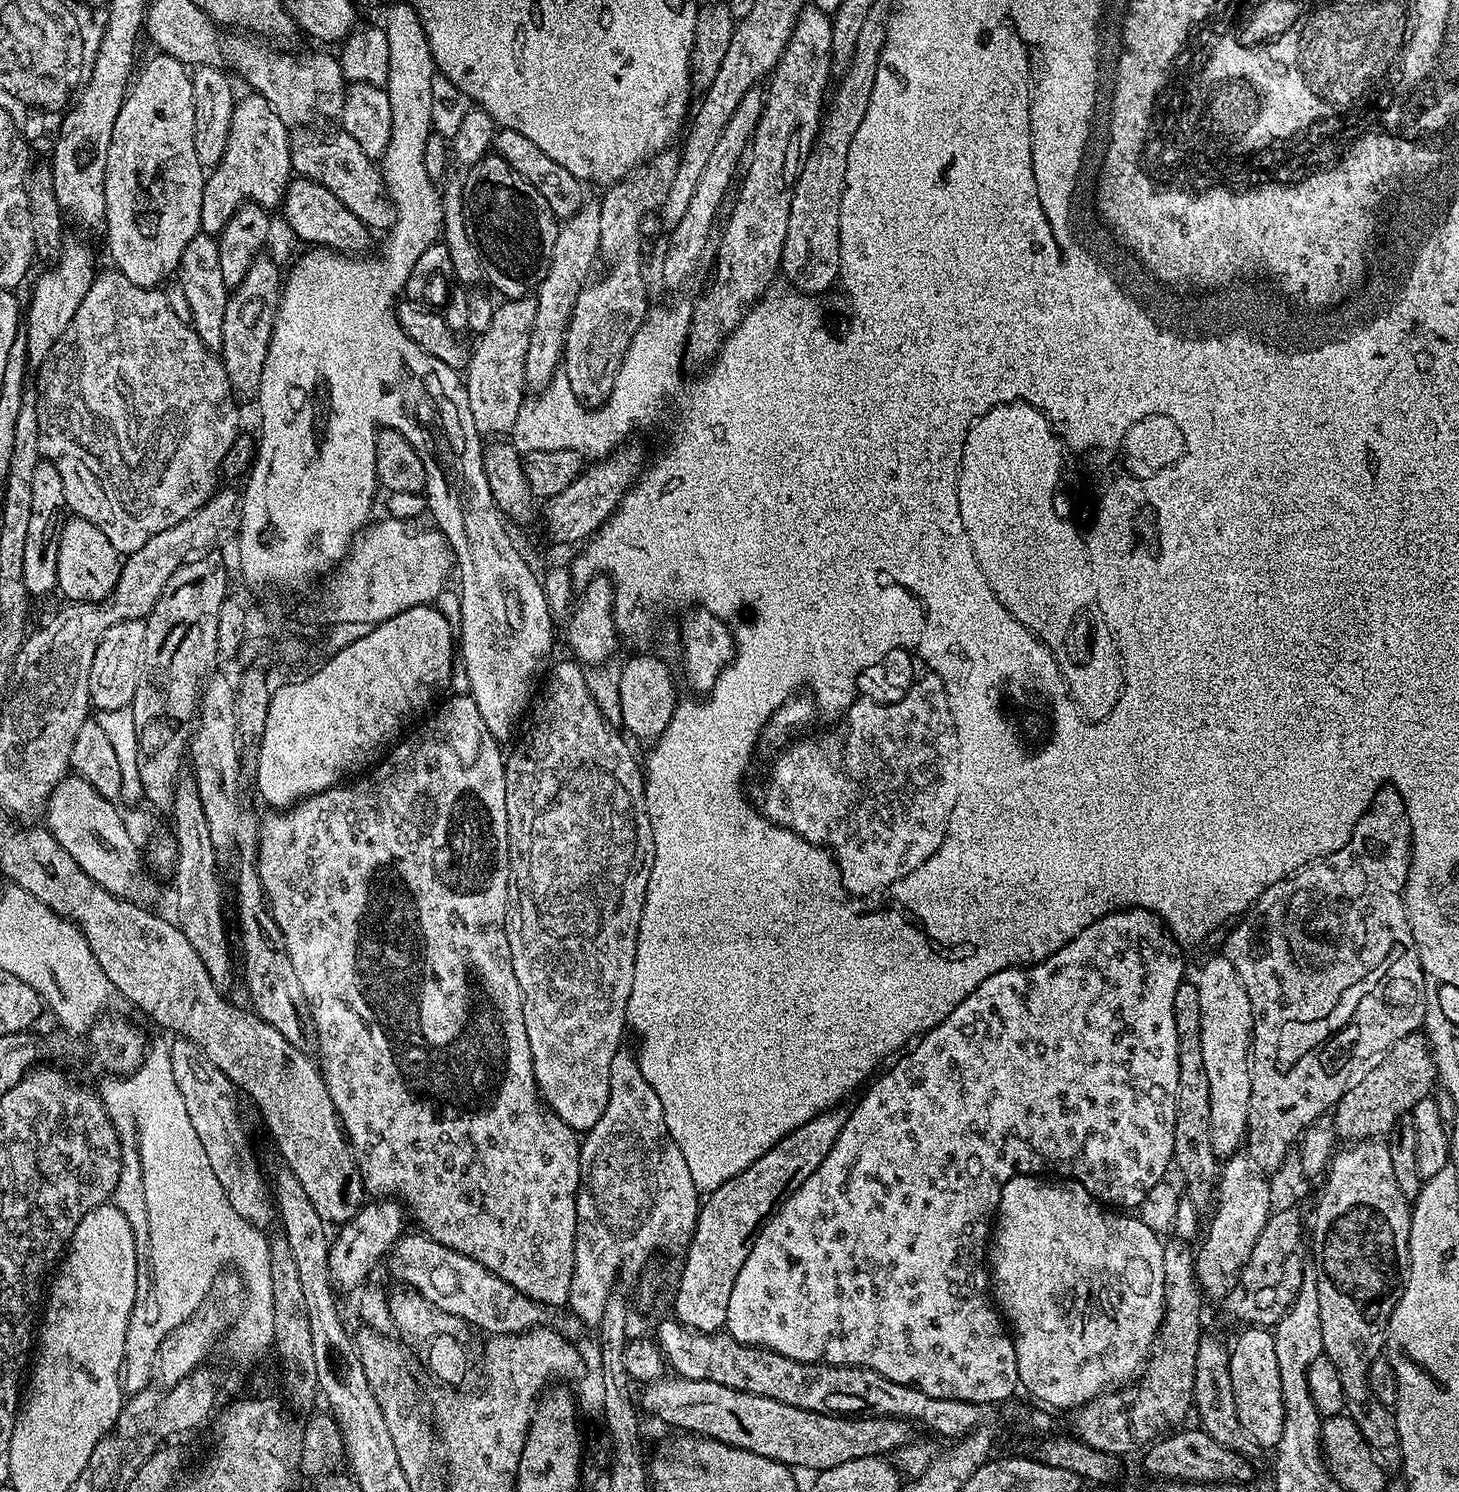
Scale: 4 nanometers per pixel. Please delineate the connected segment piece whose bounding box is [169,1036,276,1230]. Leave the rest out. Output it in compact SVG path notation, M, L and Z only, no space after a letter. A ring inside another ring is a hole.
M181 1036L174 1040L169 1043L174 1080L181 1091L186 1114L205 1147L206 1158L234 1210L255 1228L266 1230L272 1220L275 1221L276 1209L238 1116L232 1094L234 1086L225 1072L201 1050L200 1044Z

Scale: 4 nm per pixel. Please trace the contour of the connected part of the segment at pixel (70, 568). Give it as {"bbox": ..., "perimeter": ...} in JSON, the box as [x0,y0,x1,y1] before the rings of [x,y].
{"bbox":[57,516,120,603],"perimeter":[[[77,516],[70,518],[61,525],[57,537],[57,589],[73,603],[100,603],[109,596],[120,577],[120,553],[92,522]]]}

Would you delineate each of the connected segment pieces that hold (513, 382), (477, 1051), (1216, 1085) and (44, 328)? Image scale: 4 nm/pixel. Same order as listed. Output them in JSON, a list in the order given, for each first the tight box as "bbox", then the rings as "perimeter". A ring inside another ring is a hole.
[{"bbox":[464,295,537,436],"perimeter":[[[533,295],[520,299],[505,299],[494,309],[492,320],[486,332],[479,335],[476,346],[471,349],[468,364],[464,370],[464,385],[467,390],[467,405],[479,435],[502,436],[509,433],[516,424],[517,415],[523,407],[524,360],[529,332],[533,328],[537,302]]]},{"bbox":[256,695,580,1309],"perimeter":[[[472,695],[452,696],[438,704],[436,713],[421,728],[414,729],[369,776],[361,775],[356,778],[361,780],[348,782],[353,784],[345,783],[305,796],[287,810],[264,816],[259,821],[256,870],[271,918],[280,931],[282,947],[288,953],[290,966],[294,966],[303,1007],[306,1012],[308,1007],[312,1015],[316,1040],[320,1043],[324,1081],[340,1116],[340,1127],[352,1145],[365,1189],[369,1193],[376,1192],[372,1194],[395,1194],[406,1205],[411,1219],[413,1216],[434,1242],[476,1259],[486,1270],[551,1309],[559,1304],[567,1305],[574,1278],[580,1140],[571,1126],[547,1111],[519,1112],[516,1109],[531,1102],[528,1092],[535,1093],[537,1083],[532,1075],[522,994],[518,990],[518,978],[514,978],[504,929],[508,909],[504,752],[483,722]]]},{"bbox":[1194,954,1252,1158],"perimeter":[[[1217,954],[1212,956],[1200,968],[1200,973],[1194,977],[1194,983],[1198,990],[1198,1006],[1202,1008],[1202,1063],[1206,1065],[1206,1078],[1210,1082],[1210,1142],[1214,1142],[1214,1154],[1218,1158],[1227,1158],[1237,1155],[1245,1141],[1248,1130],[1248,1107],[1250,1106],[1250,1090],[1252,1089],[1252,1070],[1250,1067],[1250,1049],[1252,1046],[1252,1011],[1250,1010],[1250,998],[1230,963],[1227,956]]]},{"bbox":[22,243,94,366],"perimeter":[[[65,243],[56,257],[49,272],[44,272],[32,288],[32,297],[28,300],[28,325],[23,325],[22,334],[26,338],[28,364],[38,366],[50,352],[50,346],[58,342],[62,330],[70,326],[70,318],[78,314],[86,290],[90,290],[94,272],[88,269],[88,260],[84,257],[84,248],[80,244]],[[53,267],[53,268],[52,268]]]}]

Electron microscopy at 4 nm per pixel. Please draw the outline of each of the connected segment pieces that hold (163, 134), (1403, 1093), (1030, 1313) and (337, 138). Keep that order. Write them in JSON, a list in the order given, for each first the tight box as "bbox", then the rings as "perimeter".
[{"bbox":[104,54,206,288],"perimeter":[[[156,54],[138,76],[139,72],[110,134],[104,219],[115,271],[126,274],[134,286],[154,288],[179,269],[184,247],[200,232],[206,172],[194,154],[194,90],[189,69],[173,56]]]},{"bbox":[1334,1035,1438,1142],"perimeter":[[[1423,1035],[1402,1038],[1354,1086],[1342,1094],[1334,1109],[1334,1127],[1337,1137],[1349,1136],[1349,1141],[1363,1142],[1369,1138],[1384,1138],[1392,1127],[1411,1113],[1416,1103],[1433,1095],[1432,1083],[1437,1083],[1438,1069],[1433,1049]]]},{"bbox":[990,1174,1165,1405],"perimeter":[[[1033,1174],[1033,1175],[1030,1175],[1030,1176],[1022,1176],[1022,1175],[1019,1175],[1019,1176],[1012,1176],[1012,1177],[1011,1177],[1011,1178],[1010,1178],[1010,1182],[1006,1182],[1006,1186],[1002,1186],[1002,1194],[1001,1194],[1001,1195],[1000,1195],[1000,1206],[999,1206],[999,1208],[997,1208],[997,1210],[996,1210],[996,1215],[995,1215],[995,1217],[994,1217],[994,1231],[993,1231],[993,1232],[992,1232],[992,1233],[991,1233],[991,1236],[990,1236],[990,1280],[991,1280],[991,1283],[992,1283],[992,1284],[993,1284],[993,1285],[994,1285],[994,1296],[995,1296],[995,1299],[996,1299],[996,1300],[997,1300],[997,1301],[998,1301],[998,1308],[999,1308],[999,1311],[1000,1311],[1000,1312],[1001,1312],[1001,1313],[1002,1313],[1002,1316],[1003,1316],[1003,1319],[1004,1319],[1004,1320],[1005,1320],[1005,1321],[1007,1321],[1007,1323],[1008,1323],[1008,1324],[1009,1324],[1009,1325],[1010,1325],[1010,1332],[1011,1332],[1011,1335],[1012,1335],[1012,1336],[1013,1336],[1013,1337],[1014,1337],[1014,1339],[1015,1339],[1015,1341],[1016,1341],[1016,1357],[1017,1357],[1017,1358],[1018,1358],[1018,1374],[1019,1374],[1019,1375],[1020,1375],[1020,1382],[1019,1382],[1019,1387],[1020,1387],[1020,1388],[1021,1388],[1021,1389],[1023,1389],[1023,1391],[1024,1391],[1024,1388],[1025,1388],[1025,1390],[1026,1390],[1026,1391],[1028,1391],[1028,1392],[1029,1392],[1029,1394],[1030,1394],[1030,1395],[1032,1395],[1032,1396],[1033,1396],[1033,1398],[1034,1398],[1034,1399],[1036,1399],[1036,1400],[1041,1400],[1041,1402],[1042,1402],[1042,1403],[1044,1403],[1044,1404],[1084,1404],[1084,1403],[1085,1403],[1085,1404],[1084,1404],[1084,1405],[1087,1405],[1087,1404],[1088,1404],[1088,1403],[1089,1403],[1089,1402],[1092,1402],[1092,1401],[1088,1401],[1088,1402],[1087,1402],[1087,1400],[1092,1400],[1092,1399],[1094,1399],[1094,1398],[1095,1398],[1095,1396],[1096,1396],[1096,1395],[1098,1395],[1098,1394],[1099,1394],[1099,1392],[1100,1392],[1100,1391],[1102,1391],[1102,1390],[1103,1390],[1103,1388],[1104,1388],[1104,1387],[1106,1387],[1106,1386],[1107,1386],[1107,1384],[1112,1384],[1112,1383],[1114,1383],[1114,1382],[1115,1382],[1115,1380],[1132,1380],[1132,1379],[1134,1379],[1134,1378],[1135,1378],[1135,1376],[1136,1376],[1136,1375],[1138,1375],[1138,1374],[1139,1374],[1139,1372],[1140,1372],[1140,1363],[1142,1363],[1142,1362],[1143,1362],[1143,1360],[1144,1360],[1144,1359],[1146,1359],[1146,1358],[1147,1358],[1147,1356],[1148,1356],[1148,1351],[1150,1351],[1150,1352],[1149,1352],[1149,1356],[1150,1356],[1150,1353],[1151,1353],[1151,1352],[1152,1352],[1152,1351],[1153,1351],[1153,1348],[1152,1348],[1152,1343],[1154,1343],[1154,1342],[1155,1342],[1155,1340],[1156,1340],[1156,1342],[1157,1342],[1157,1340],[1158,1340],[1158,1333],[1159,1333],[1159,1332],[1160,1332],[1160,1331],[1161,1331],[1161,1329],[1160,1329],[1160,1323],[1161,1323],[1161,1322],[1162,1322],[1162,1321],[1164,1321],[1164,1310],[1165,1310],[1165,1307],[1164,1307],[1164,1293],[1165,1293],[1165,1289],[1164,1289],[1164,1244],[1163,1244],[1163,1243],[1162,1243],[1162,1240],[1161,1240],[1161,1237],[1160,1237],[1160,1236],[1159,1236],[1159,1235],[1158,1235],[1158,1234],[1157,1234],[1157,1232],[1155,1232],[1155,1231],[1154,1231],[1154,1230],[1150,1230],[1150,1226],[1146,1226],[1146,1225],[1145,1225],[1145,1224],[1143,1224],[1143,1223],[1142,1223],[1142,1221],[1141,1221],[1141,1220],[1139,1220],[1139,1218],[1137,1218],[1137,1217],[1136,1217],[1136,1216],[1135,1216],[1135,1215],[1132,1215],[1132,1214],[1125,1214],[1125,1213],[1124,1213],[1124,1212],[1123,1212],[1123,1211],[1120,1211],[1120,1210],[1113,1210],[1113,1209],[1112,1209],[1112,1208],[1111,1208],[1111,1207],[1108,1207],[1108,1206],[1105,1206],[1105,1205],[1103,1205],[1103,1204],[1101,1204],[1101,1203],[1100,1203],[1100,1201],[1099,1201],[1099,1200],[1096,1200],[1096,1199],[1095,1199],[1095,1198],[1093,1198],[1093,1197],[1092,1197],[1092,1196],[1091,1196],[1091,1194],[1090,1194],[1090,1193],[1088,1193],[1088,1191],[1087,1191],[1087,1190],[1086,1190],[1086,1186],[1082,1186],[1082,1185],[1081,1185],[1081,1184],[1079,1184],[1079,1183],[1078,1183],[1078,1182],[1077,1182],[1077,1180],[1070,1180],[1070,1179],[1067,1179],[1067,1178],[1045,1178],[1045,1177],[1044,1177],[1044,1176],[1043,1176],[1043,1175],[1040,1175],[1040,1174]]]},{"bbox":[288,126,394,229],"perimeter":[[[301,126],[291,133],[288,145],[292,170],[297,177],[307,178],[326,186],[346,210],[350,210],[369,229],[391,229],[394,209],[386,195],[383,175],[374,163],[373,157],[362,150],[362,146],[350,134],[344,131],[316,132],[315,127]]]}]

